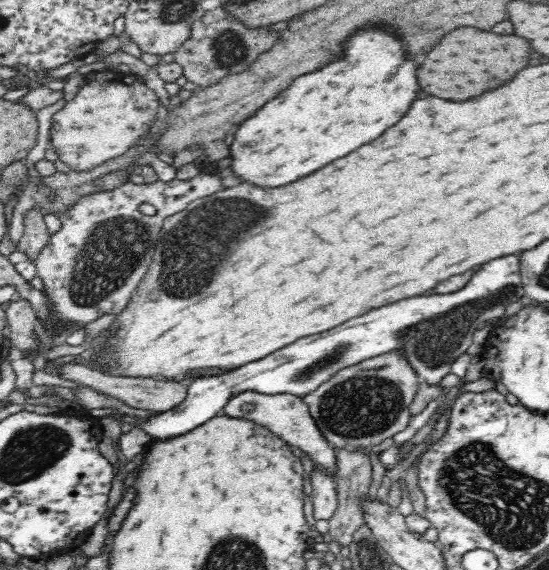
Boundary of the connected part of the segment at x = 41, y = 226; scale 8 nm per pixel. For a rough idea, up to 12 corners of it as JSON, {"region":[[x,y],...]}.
{"region":[[35,205],[23,215],[16,245],[33,261],[48,243],[44,212]]}

